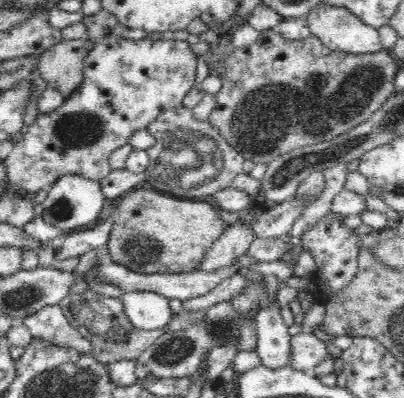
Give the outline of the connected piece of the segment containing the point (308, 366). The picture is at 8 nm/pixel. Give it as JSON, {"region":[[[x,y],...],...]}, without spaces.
{"region":[[[298,333],[290,338],[292,344],[291,368],[313,372],[322,362],[329,358],[326,344],[311,333]]]}

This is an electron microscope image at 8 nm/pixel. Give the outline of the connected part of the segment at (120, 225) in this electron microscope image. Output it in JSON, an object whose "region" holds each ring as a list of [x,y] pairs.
{"region":[[[152,190],[130,191],[122,196],[120,204],[114,209],[113,230],[108,242],[110,262],[116,262],[139,274],[181,274],[195,270],[201,265],[208,250],[225,232],[226,224],[220,219],[218,209],[211,200],[206,202],[190,202],[178,200],[170,196],[162,196]]]}

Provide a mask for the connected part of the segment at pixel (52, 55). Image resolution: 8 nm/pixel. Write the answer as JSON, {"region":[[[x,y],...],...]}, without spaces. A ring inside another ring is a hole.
{"region":[[[85,38],[80,39],[62,39],[50,49],[45,50],[39,56],[37,68],[46,82],[46,86],[50,86],[64,95],[64,100],[71,96],[72,91],[75,91],[83,81],[83,64],[85,63],[88,53],[93,49],[96,41]]]}

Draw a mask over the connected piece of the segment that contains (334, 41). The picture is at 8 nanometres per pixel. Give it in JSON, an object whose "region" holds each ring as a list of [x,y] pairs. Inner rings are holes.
{"region":[[[318,4],[306,17],[311,34],[334,52],[374,54],[383,50],[379,29],[367,26],[341,6]]]}

